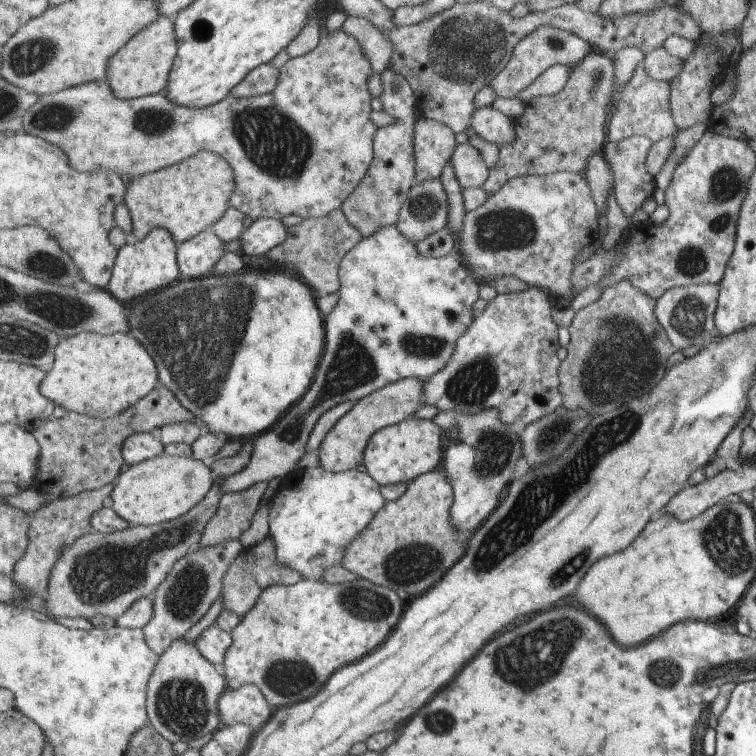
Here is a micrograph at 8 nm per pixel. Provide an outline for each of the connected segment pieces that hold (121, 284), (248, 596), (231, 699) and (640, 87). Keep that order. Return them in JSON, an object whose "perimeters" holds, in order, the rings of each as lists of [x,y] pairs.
{"perimeters":[[[[157,228],[145,240],[131,240],[127,242],[127,246],[119,250],[119,260],[107,290],[113,294],[115,300],[121,300],[125,304],[149,292],[161,292],[165,288],[171,288],[179,280],[181,280],[179,244],[175,242],[173,234],[167,228]]],[[[267,536],[261,544],[253,544],[253,548],[245,548],[243,554],[233,562],[233,566],[229,568],[227,572],[227,578],[225,578],[225,588],[223,588],[223,612],[229,610],[229,612],[235,612],[239,614],[241,618],[245,618],[257,604],[259,604],[259,598],[263,596],[263,592],[271,586],[295,586],[303,580],[305,576],[287,566],[287,564],[281,564],[279,562],[279,554],[277,554],[277,542]]],[[[245,684],[237,690],[229,686],[219,702],[219,710],[225,726],[249,724],[259,734],[275,716],[277,708],[273,708],[257,684]]],[[[639,64],[639,68],[635,68],[635,72],[633,72],[629,86],[621,94],[621,100],[615,108],[615,114],[605,124],[607,140],[609,142],[621,142],[621,140],[627,140],[631,136],[647,136],[655,144],[663,136],[673,136],[677,132],[677,126],[673,122],[669,100],[671,100],[669,82],[653,80],[651,76],[647,76],[645,66]]]]}

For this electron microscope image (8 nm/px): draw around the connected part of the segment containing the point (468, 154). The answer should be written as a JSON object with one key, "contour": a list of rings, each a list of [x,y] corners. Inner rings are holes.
{"contour":[[[459,144],[453,156],[453,166],[463,190],[481,188],[489,176],[489,168],[473,144]]]}

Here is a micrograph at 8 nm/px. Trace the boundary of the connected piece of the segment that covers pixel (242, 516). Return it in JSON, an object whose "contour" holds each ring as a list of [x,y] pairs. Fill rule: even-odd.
{"contour":[[[257,484],[251,490],[225,494],[223,502],[219,504],[219,512],[207,526],[201,544],[195,548],[215,548],[233,540],[239,540],[245,530],[251,528],[251,522],[263,502],[267,484]]]}

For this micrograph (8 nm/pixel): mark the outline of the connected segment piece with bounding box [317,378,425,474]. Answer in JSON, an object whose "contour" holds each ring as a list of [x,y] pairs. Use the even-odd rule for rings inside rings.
{"contour":[[[407,378],[403,382],[385,386],[379,392],[373,392],[371,396],[363,398],[347,416],[343,416],[343,420],[327,434],[323,446],[317,450],[319,452],[319,464],[335,474],[341,472],[349,472],[355,470],[359,464],[365,462],[365,452],[369,442],[373,440],[375,434],[383,432],[385,428],[391,426],[399,426],[405,420],[409,420],[415,410],[419,410],[425,402],[425,384],[417,378]]]}

